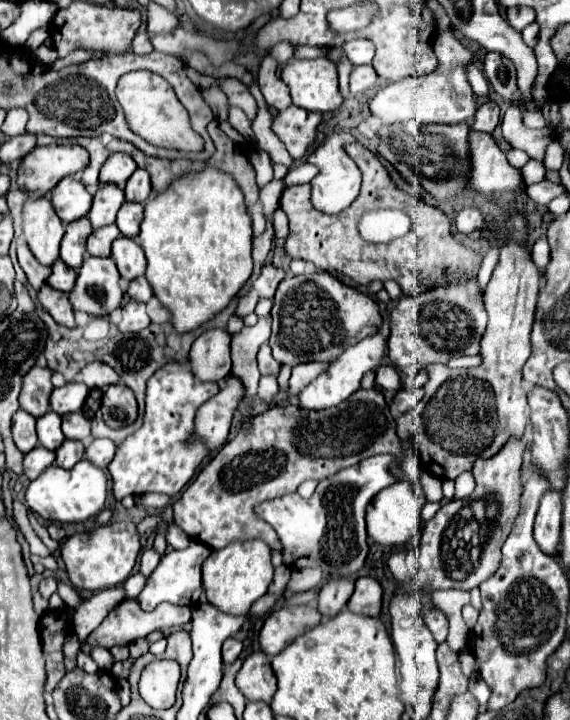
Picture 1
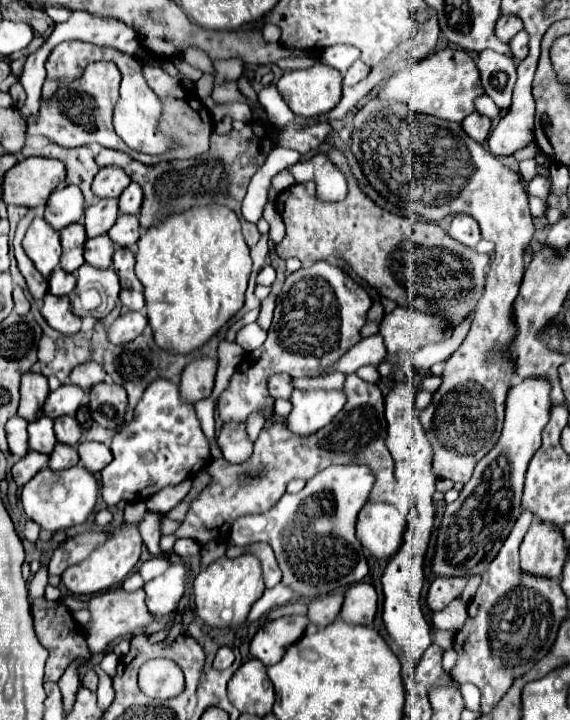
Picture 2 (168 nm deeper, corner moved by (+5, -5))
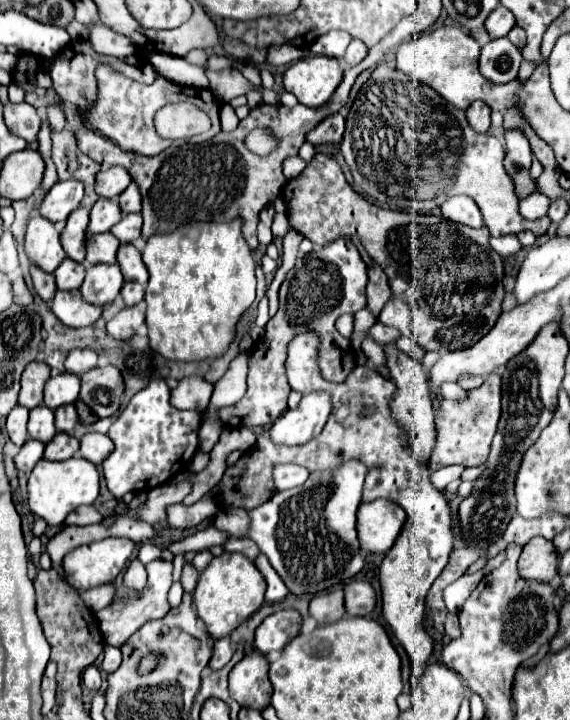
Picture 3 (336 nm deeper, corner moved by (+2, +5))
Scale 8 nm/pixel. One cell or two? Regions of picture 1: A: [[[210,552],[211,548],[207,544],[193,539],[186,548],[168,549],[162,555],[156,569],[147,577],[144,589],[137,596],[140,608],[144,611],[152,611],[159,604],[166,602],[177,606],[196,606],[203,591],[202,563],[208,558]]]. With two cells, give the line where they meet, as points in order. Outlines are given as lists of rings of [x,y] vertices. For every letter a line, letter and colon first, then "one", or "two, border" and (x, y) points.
A: one

